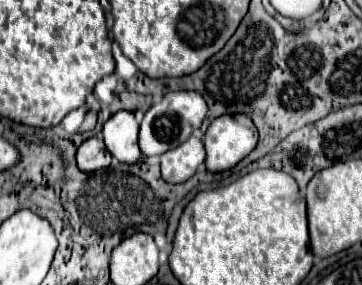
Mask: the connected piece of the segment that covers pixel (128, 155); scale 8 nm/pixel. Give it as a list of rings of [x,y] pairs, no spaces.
[[[132,111],[114,113],[102,127],[106,149],[120,163],[136,163],[142,153],[138,147],[138,123]]]

